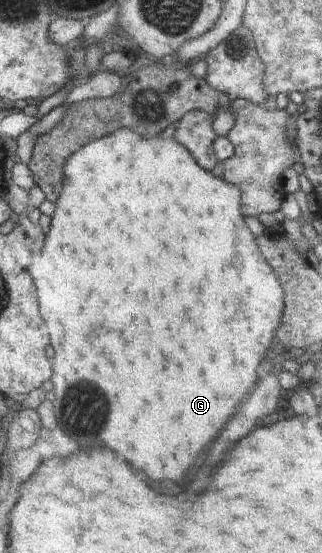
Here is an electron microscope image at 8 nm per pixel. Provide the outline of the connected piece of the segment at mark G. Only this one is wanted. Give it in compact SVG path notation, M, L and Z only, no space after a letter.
M129 127L89 142L83 149L72 153L64 164L63 192L54 203L48 237L45 238L45 246L42 246L39 262L31 266L31 276L39 294L41 318L47 322L47 330L53 330L57 362L57 374L53 374L52 378L55 416L61 428L79 446L91 448L97 444L107 444L117 450L129 446L137 448L129 452L129 462L133 462L137 470L147 472L155 480L181 482L197 454L213 440L227 418L233 416L235 406L255 388L259 362L283 320L284 287L277 282L277 274L259 252L257 234L253 234L249 218L245 218L241 212L241 196L238 186L225 182L225 179L197 164L190 150L177 139L161 137L161 134L145 138Z

